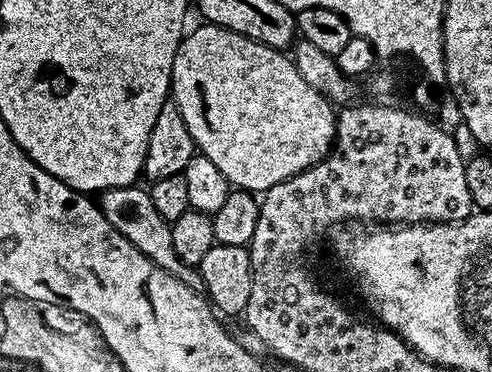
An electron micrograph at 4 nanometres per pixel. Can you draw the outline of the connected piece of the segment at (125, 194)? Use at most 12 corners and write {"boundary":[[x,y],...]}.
{"boundary":[[141,186],[105,190],[100,209],[156,266],[195,292],[174,251],[171,226]]}

